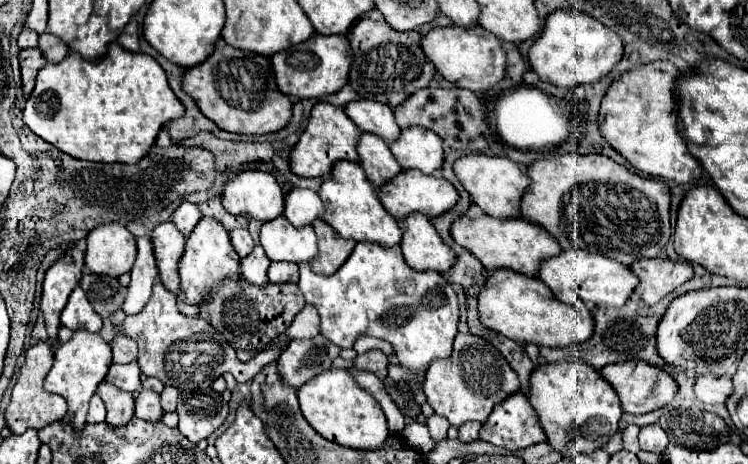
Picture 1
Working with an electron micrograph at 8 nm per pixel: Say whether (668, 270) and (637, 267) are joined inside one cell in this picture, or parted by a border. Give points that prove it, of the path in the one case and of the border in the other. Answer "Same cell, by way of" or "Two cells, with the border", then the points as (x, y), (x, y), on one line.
Same cell, by way of (643, 275)

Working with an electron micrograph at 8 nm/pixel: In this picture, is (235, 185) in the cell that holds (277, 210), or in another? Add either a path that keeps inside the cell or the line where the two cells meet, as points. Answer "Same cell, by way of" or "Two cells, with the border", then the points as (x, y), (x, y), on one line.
Same cell, by way of (256, 196)

